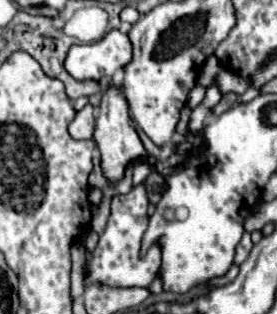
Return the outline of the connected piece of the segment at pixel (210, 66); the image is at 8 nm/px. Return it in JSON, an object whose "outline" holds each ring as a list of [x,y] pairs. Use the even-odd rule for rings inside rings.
{"outline":[[[211,55],[211,57],[207,58],[205,65],[203,65],[201,69],[201,73],[198,77],[198,83],[207,87],[209,83],[216,81],[216,78],[221,70],[222,66],[220,65],[218,59],[215,55]]]}

